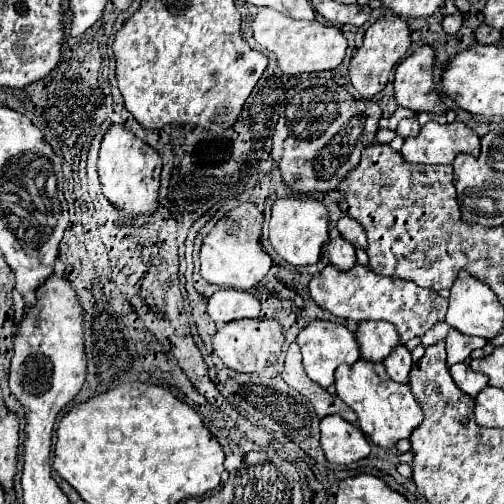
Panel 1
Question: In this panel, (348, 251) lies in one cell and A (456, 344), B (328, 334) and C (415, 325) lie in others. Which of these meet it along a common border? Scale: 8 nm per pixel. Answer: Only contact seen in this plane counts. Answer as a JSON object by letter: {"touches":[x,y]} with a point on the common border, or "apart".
{"A":"apart","B":"apart","C":{"touches":[342,269]}}

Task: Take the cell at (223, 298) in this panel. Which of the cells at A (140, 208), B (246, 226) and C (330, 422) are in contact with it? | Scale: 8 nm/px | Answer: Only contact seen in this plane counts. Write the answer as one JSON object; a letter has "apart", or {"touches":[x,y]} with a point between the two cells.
{"A":"apart","B":{"touches":[235,288]},"C":"apart"}

